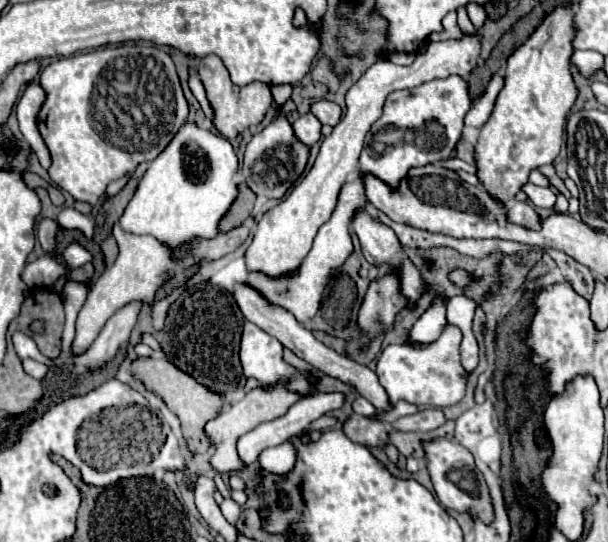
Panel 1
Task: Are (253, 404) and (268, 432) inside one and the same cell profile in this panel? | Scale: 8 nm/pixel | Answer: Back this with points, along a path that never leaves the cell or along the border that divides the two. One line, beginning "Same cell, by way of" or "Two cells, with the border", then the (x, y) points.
Two cells, with the border (246, 468), (239, 461), (237, 453), (238, 440), (244, 434), (250, 432), (250, 430), (254, 430), (256, 426), (284, 416), (304, 396)

